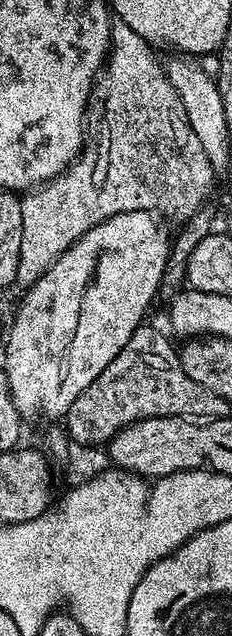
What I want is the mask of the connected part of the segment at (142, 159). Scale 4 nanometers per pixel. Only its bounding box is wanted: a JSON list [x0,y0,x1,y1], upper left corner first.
[16,20,216,288]

